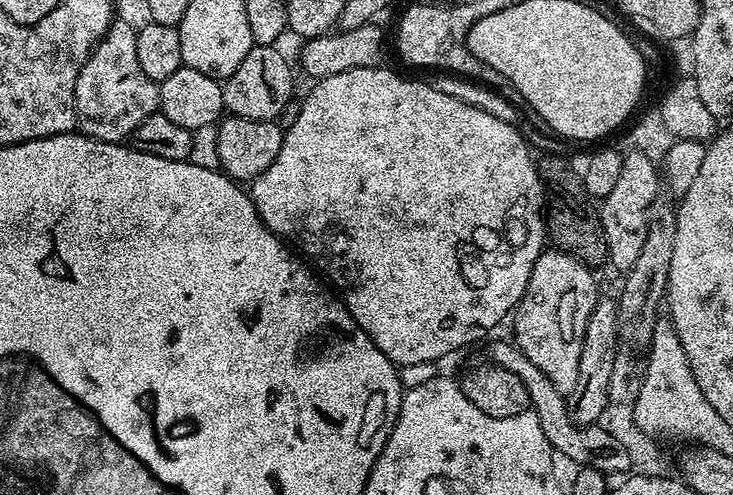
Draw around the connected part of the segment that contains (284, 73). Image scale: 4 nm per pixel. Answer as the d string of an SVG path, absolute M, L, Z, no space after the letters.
M262 44L252 47L250 54L242 58L242 66L238 66L222 84L225 113L247 120L275 120L282 106L294 98L292 68L278 49L271 44Z

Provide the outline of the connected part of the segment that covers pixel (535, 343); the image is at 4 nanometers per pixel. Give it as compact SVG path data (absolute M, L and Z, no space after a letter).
M541 252L534 262L534 270L530 270L530 282L526 282L526 290L511 317L516 347L531 362L535 371L546 374L552 385L565 394L574 390L574 381L578 379L582 338L586 334L586 322L598 299L592 272L589 265L578 262L565 252Z

